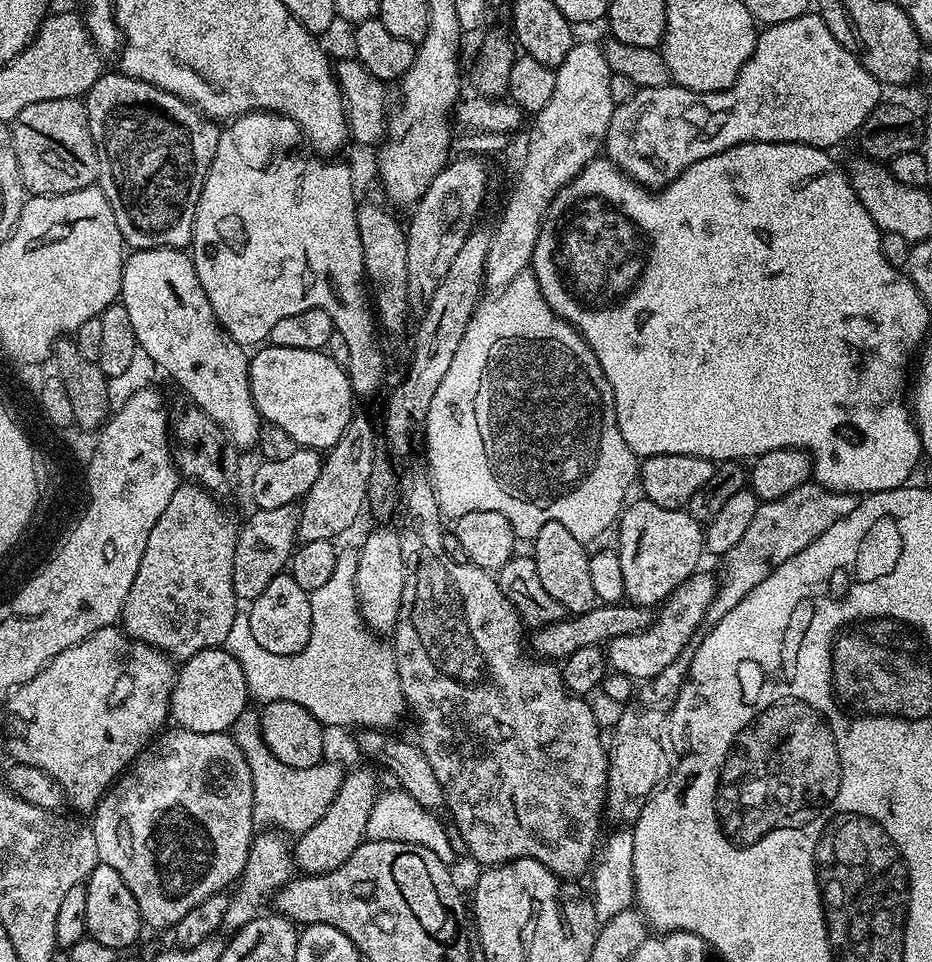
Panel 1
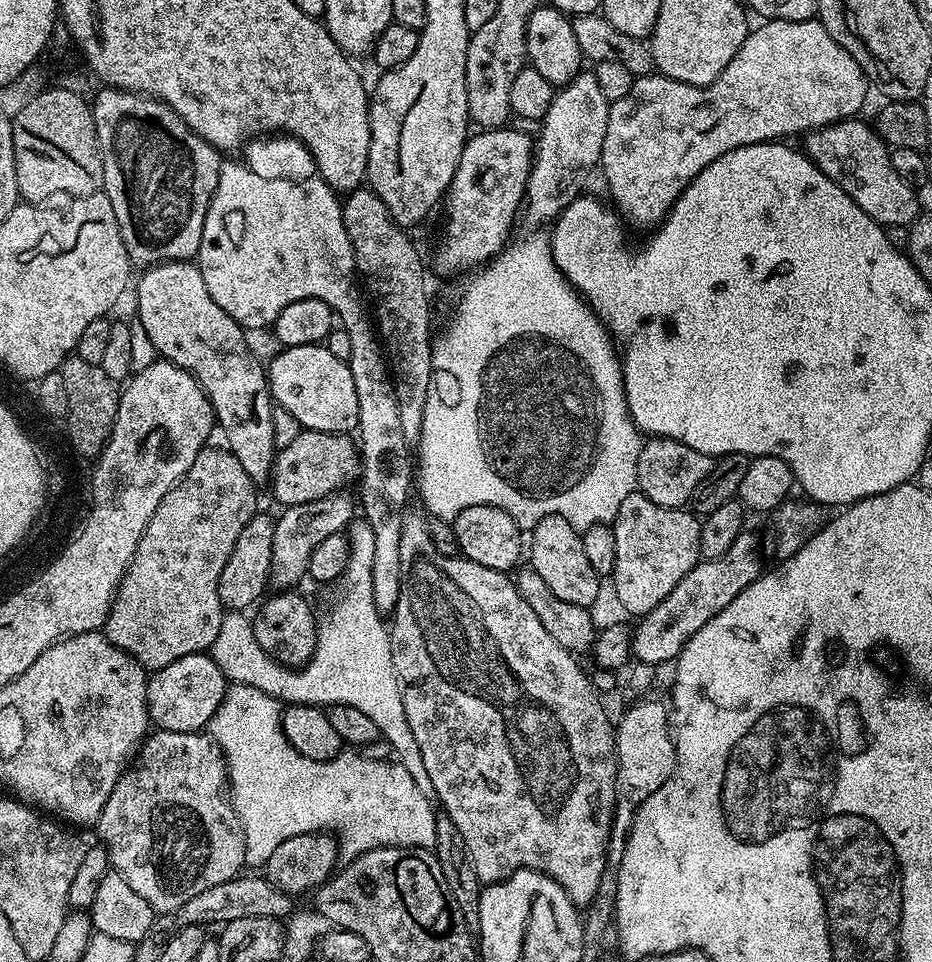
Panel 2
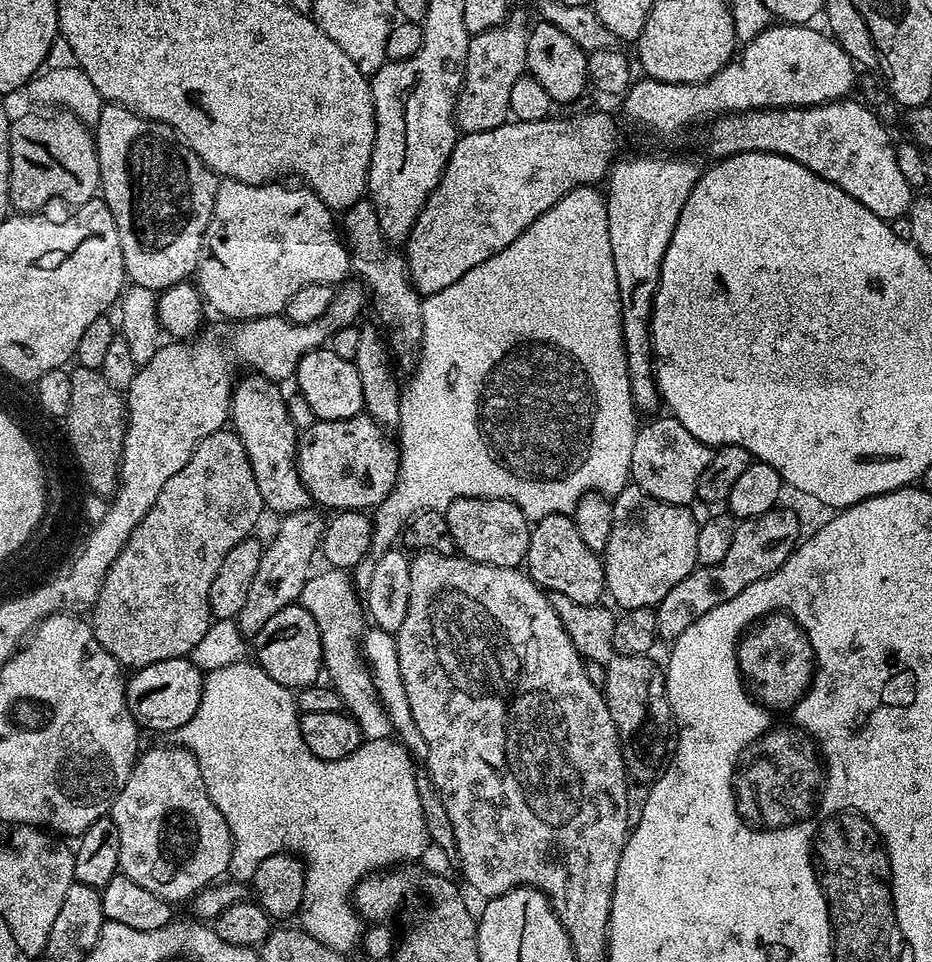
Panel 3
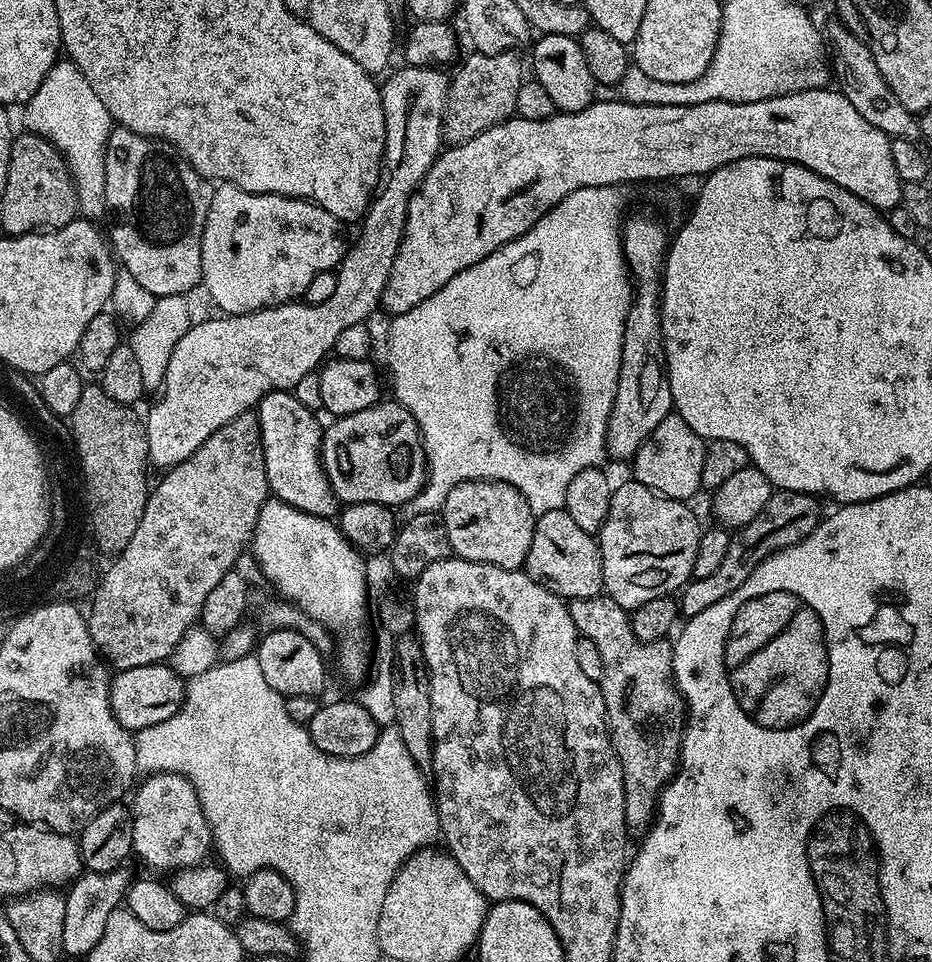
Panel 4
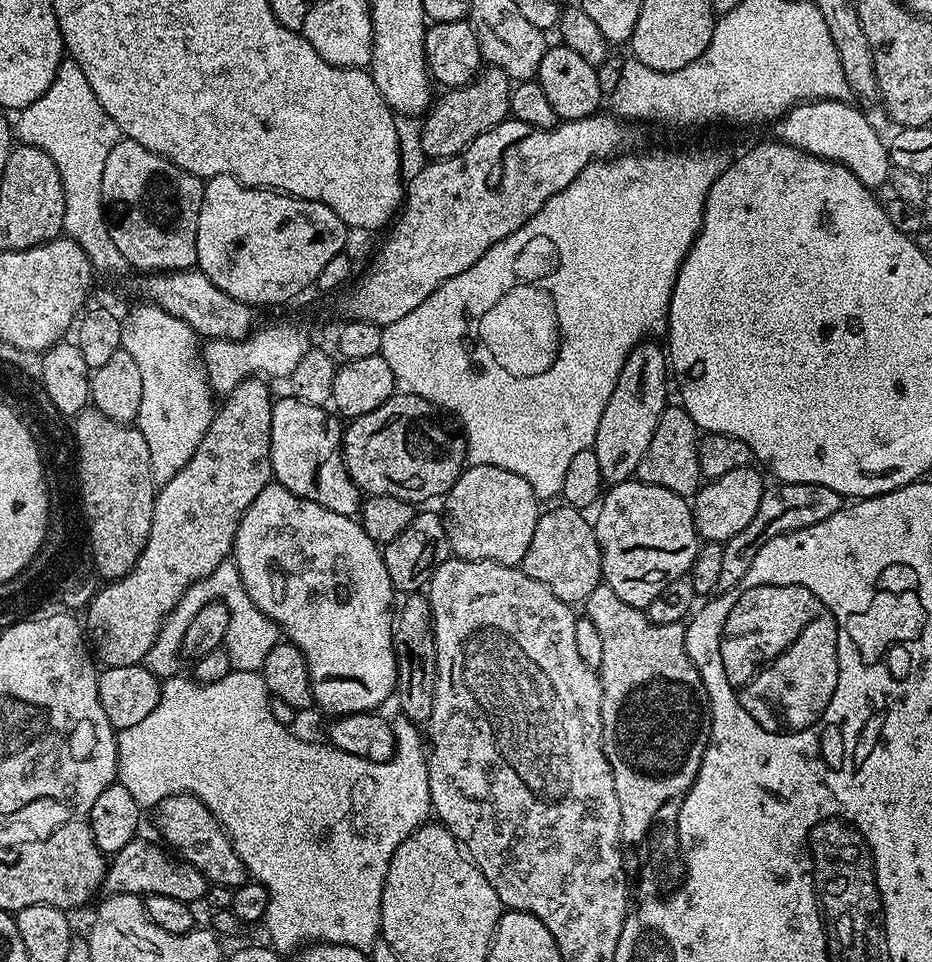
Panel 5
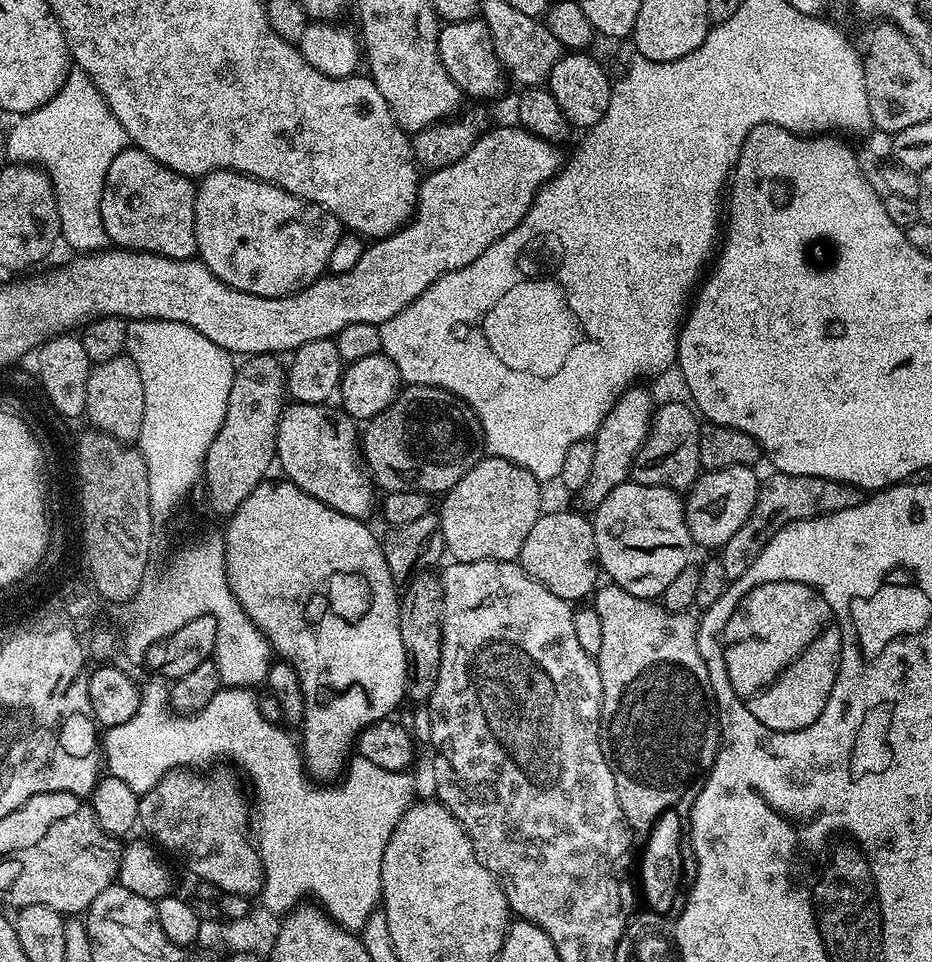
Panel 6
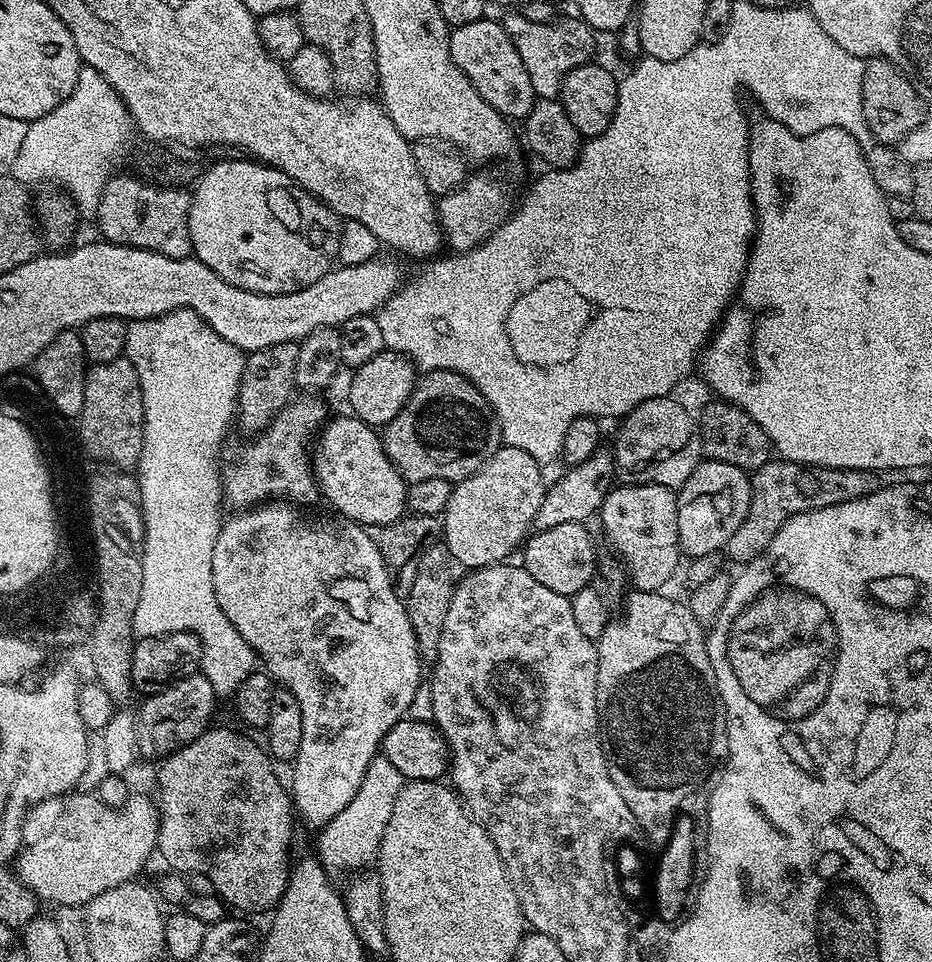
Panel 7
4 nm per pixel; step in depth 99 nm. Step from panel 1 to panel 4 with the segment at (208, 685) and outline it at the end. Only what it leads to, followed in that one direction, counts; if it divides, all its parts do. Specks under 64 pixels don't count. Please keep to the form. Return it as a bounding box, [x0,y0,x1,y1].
[110,662,186,734]

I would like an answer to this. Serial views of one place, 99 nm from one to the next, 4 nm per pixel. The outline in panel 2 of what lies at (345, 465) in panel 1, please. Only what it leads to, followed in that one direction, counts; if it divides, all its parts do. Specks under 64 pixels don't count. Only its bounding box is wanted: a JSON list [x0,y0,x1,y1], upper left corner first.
[270,490,354,590]

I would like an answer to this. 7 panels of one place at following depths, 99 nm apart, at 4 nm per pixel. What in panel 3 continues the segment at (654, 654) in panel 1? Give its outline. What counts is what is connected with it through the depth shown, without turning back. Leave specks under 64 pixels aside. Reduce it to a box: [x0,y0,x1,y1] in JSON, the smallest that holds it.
[655,506,801,642]

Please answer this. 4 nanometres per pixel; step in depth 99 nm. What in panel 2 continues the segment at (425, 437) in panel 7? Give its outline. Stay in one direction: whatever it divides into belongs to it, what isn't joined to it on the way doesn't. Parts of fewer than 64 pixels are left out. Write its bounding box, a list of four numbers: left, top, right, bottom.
[270,430,360,506]

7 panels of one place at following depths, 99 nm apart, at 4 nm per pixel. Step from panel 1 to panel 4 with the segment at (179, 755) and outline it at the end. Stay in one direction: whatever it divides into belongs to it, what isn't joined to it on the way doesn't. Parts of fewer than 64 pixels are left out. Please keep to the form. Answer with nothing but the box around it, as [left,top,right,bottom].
[130,772,214,874]

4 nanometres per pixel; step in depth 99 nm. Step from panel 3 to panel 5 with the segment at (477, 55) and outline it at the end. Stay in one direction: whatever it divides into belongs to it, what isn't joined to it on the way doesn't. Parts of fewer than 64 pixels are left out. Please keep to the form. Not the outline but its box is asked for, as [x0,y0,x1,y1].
[420,66,513,160]

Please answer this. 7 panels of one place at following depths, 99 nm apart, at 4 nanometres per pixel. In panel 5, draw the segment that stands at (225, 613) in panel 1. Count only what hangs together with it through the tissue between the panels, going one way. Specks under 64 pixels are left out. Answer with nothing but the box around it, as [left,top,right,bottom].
[86,378,274,668]

